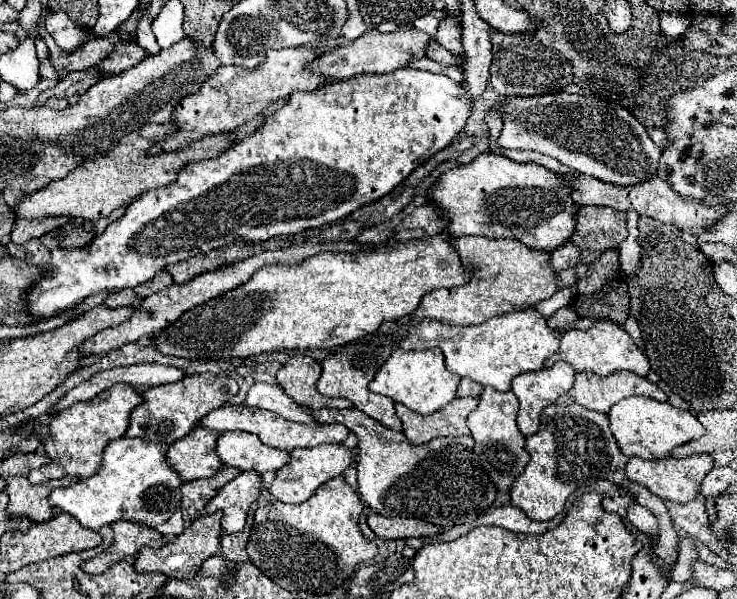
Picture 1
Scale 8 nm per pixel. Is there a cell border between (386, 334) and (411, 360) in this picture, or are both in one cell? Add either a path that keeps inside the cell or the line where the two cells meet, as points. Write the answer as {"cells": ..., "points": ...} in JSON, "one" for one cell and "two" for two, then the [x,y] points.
{"cells":"two","points":[[394,403],[390,397],[373,393],[369,389],[369,383],[383,366],[383,363],[398,348]]}

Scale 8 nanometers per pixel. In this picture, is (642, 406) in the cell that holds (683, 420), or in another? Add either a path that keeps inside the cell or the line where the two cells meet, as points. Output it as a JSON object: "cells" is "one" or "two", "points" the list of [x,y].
{"cells":"one","points":[[662,412]]}

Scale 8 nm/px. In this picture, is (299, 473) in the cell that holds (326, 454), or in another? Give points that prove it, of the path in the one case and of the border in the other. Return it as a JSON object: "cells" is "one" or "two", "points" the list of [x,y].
{"cells":"one","points":[[311,460]]}

